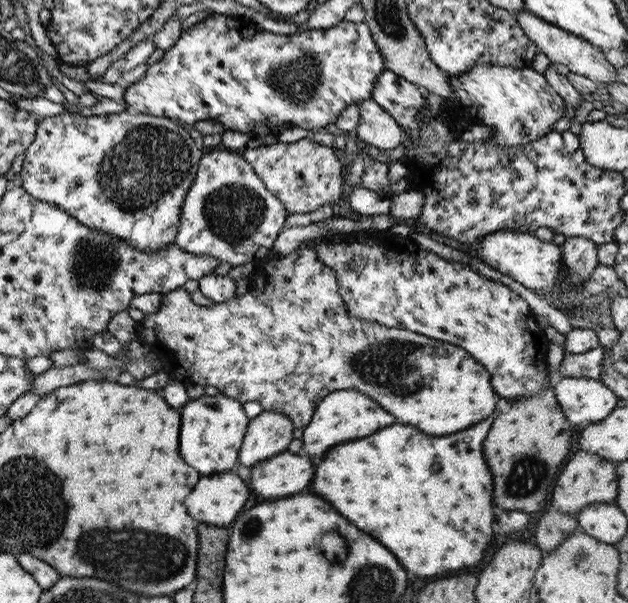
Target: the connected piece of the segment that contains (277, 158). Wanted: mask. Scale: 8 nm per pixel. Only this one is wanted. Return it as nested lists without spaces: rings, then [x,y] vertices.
[[[301,138],[292,143],[276,141],[253,148],[243,147],[238,153],[252,166],[265,189],[281,202],[289,214],[311,213],[322,205],[336,206],[345,201],[348,191],[344,182],[347,160],[335,147]]]

